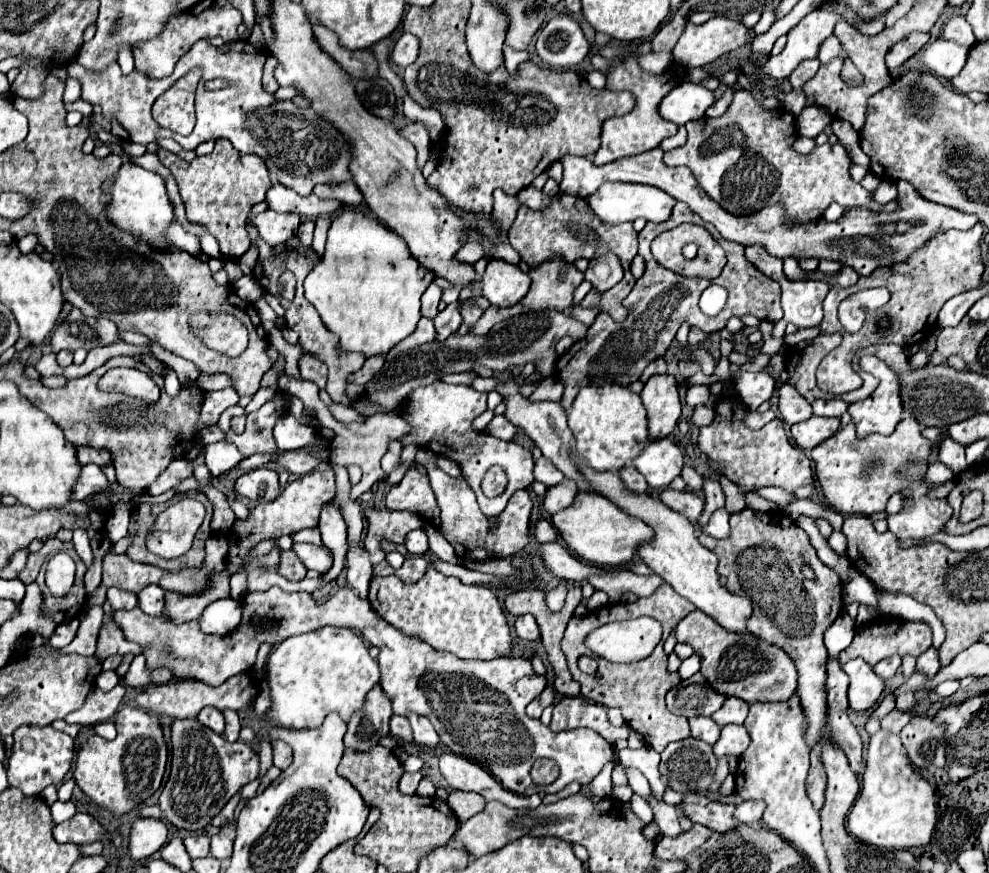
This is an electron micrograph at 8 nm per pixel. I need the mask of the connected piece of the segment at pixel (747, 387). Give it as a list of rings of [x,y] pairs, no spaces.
[[[730,364],[732,372],[738,372],[738,378],[734,382],[734,398],[740,398],[740,402],[746,404],[748,410],[756,410],[762,402],[770,400],[774,392],[774,378],[766,372],[740,372],[736,364]]]

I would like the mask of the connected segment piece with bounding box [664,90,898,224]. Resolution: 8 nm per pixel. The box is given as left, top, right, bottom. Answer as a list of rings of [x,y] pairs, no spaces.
[[[736,90],[730,106],[720,118],[700,118],[692,120],[686,124],[688,130],[688,142],[680,148],[668,150],[664,154],[664,164],[666,166],[688,166],[694,174],[694,178],[700,182],[700,188],[724,210],[730,214],[756,214],[762,208],[770,204],[784,204],[784,216],[792,220],[794,224],[806,224],[812,220],[820,220],[824,210],[832,204],[838,202],[844,208],[868,208],[868,210],[884,210],[892,212],[896,210],[896,202],[890,202],[886,206],[880,206],[872,200],[872,194],[864,190],[858,182],[850,180],[848,168],[852,160],[848,158],[846,150],[840,144],[824,144],[816,146],[810,154],[798,154],[792,150],[792,142],[797,138],[795,127],[795,116],[790,112],[784,112],[780,108],[776,110],[766,110],[748,90]]]

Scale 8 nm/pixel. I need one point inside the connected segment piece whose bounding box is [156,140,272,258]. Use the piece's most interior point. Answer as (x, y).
(219, 189)

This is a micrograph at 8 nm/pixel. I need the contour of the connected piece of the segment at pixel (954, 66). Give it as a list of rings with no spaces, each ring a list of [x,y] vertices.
[[[938,38],[936,42],[928,44],[922,54],[922,62],[918,70],[928,70],[940,78],[954,78],[960,74],[968,58],[968,48],[960,46],[956,42],[948,42],[944,38]]]

